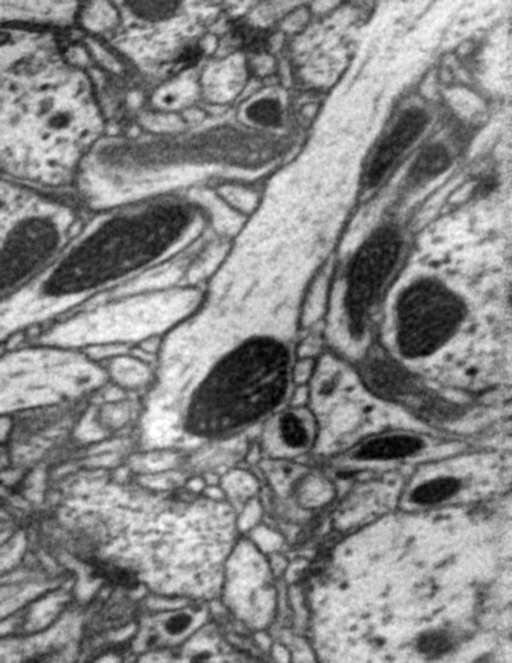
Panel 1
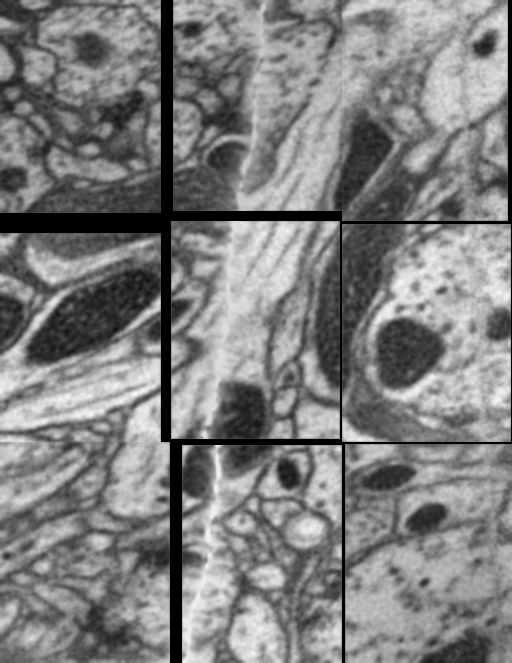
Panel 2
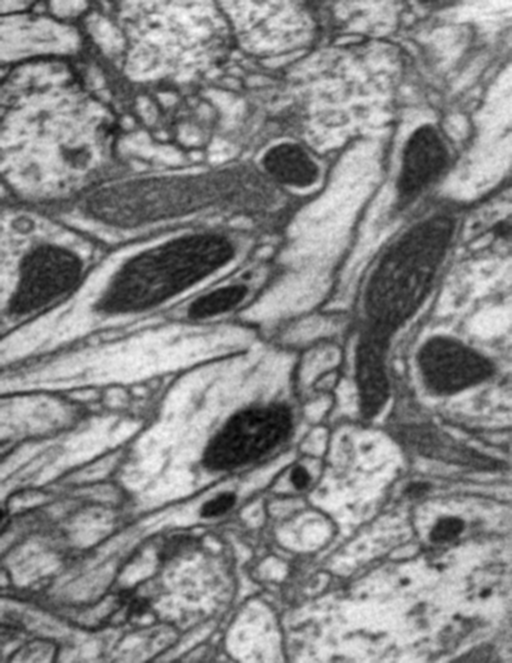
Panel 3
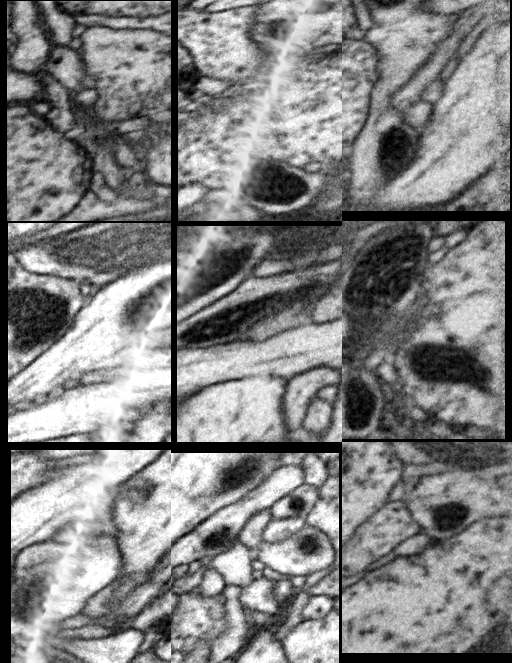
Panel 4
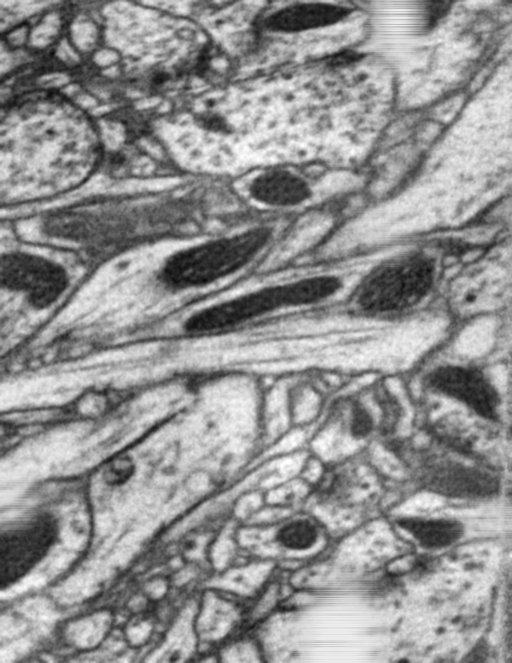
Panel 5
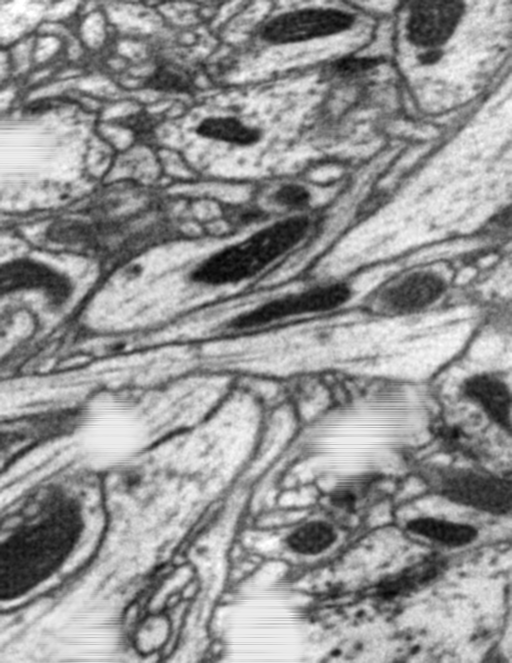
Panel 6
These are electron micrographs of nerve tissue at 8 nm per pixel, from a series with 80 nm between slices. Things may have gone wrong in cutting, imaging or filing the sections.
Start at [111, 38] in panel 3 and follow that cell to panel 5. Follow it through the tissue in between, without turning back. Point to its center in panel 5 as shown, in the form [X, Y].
[87, 37]

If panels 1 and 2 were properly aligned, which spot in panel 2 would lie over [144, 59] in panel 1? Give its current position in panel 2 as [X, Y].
[92, 114]

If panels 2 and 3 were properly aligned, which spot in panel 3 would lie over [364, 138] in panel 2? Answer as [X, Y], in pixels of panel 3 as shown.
[424, 154]

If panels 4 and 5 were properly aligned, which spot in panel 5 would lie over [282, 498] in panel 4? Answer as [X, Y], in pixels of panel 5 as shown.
[275, 490]

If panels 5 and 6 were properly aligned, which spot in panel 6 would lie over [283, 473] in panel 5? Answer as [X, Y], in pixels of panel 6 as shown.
[297, 480]

